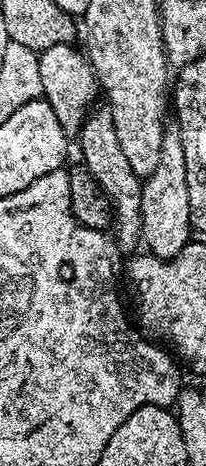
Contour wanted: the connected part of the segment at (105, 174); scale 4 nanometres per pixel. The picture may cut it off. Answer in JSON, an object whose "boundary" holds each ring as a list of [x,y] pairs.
{"boundary":[[[102,105],[91,110],[86,116],[86,123],[82,126],[76,142],[82,146],[82,159],[87,171],[96,177],[102,191],[110,201],[113,215],[113,230],[118,230],[118,243],[122,247],[139,246],[142,238],[142,213],[140,203],[142,201],[143,180],[128,165],[128,157],[124,157],[120,149],[120,141],[116,139],[116,125],[112,121],[112,113],[109,106]]]}

